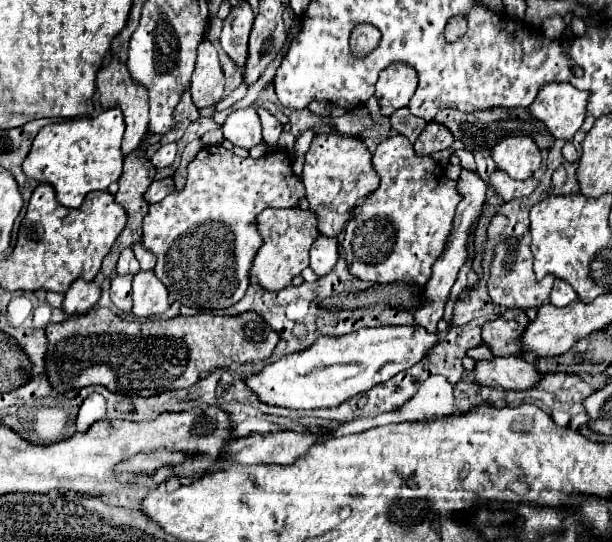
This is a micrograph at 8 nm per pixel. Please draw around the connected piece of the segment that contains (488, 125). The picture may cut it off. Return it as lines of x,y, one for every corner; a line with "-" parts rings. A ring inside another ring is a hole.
516,107
516,109
486,109
486,111
476,111
476,113
460,113
456,109
444,109
434,117
434,121
448,127
450,133
454,135
454,139
460,139
468,151
492,149
502,137
508,137
508,135
532,137
542,151
552,149
552,145
556,141
548,133
548,129
544,129
544,123
536,121
536,117
532,117
528,113
528,109
522,109
522,107
-
460,129
462,129
462,133
460,133

